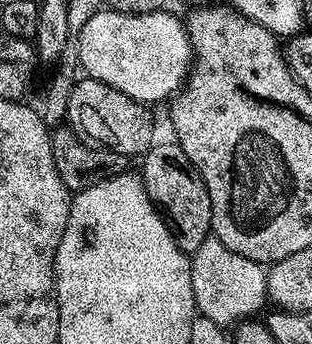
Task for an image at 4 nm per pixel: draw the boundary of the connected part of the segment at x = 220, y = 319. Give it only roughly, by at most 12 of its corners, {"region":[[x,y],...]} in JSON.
{"region":[[217,237],[192,253],[197,312],[222,328],[268,295],[268,273]]}

